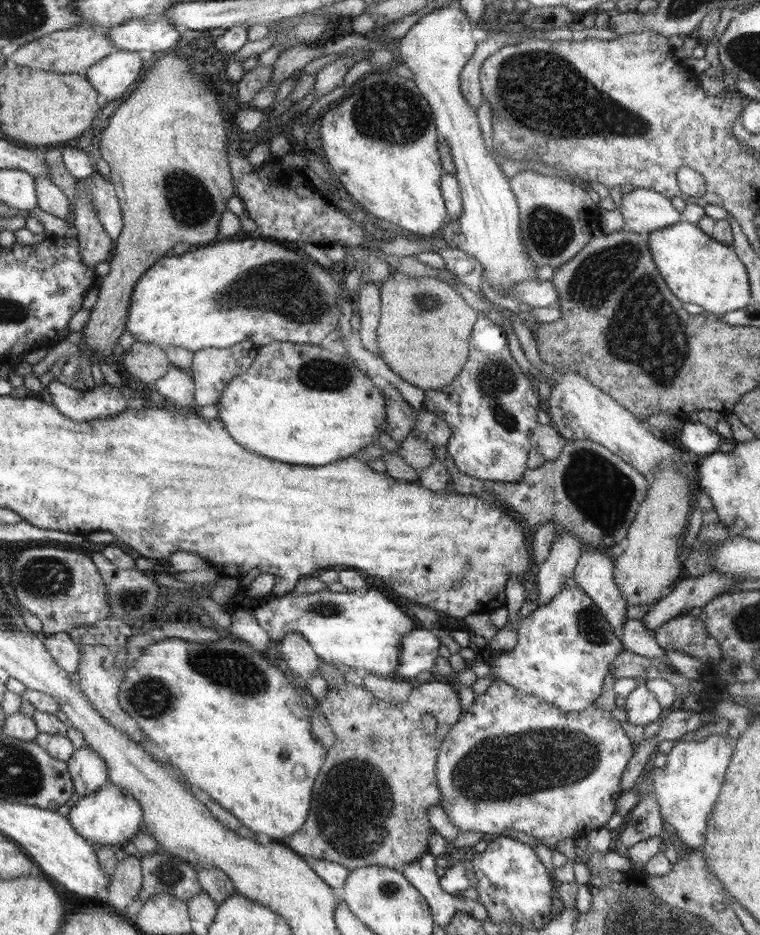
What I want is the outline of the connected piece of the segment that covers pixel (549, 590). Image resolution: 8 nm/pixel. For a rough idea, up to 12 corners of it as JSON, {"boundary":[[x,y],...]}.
{"boundary":[[559,534],[537,567],[536,604],[544,607],[573,578],[584,546]]}

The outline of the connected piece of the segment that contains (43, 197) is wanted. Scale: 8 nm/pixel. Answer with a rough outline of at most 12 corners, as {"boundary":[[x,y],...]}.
{"boundary":[[34,177],[37,207],[63,219],[69,197],[48,177]]}

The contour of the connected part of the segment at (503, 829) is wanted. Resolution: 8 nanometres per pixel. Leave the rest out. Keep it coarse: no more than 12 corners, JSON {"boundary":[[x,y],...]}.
{"boundary":[[504,682],[443,741],[460,832],[552,849],[618,811],[632,738]]}

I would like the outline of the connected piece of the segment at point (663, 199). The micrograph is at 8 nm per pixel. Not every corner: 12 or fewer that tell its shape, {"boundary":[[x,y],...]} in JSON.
{"boundary":[[635,189],[620,212],[634,233],[678,224],[682,214],[663,193]]}

